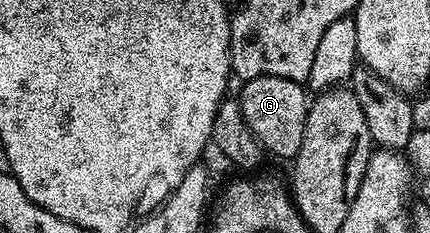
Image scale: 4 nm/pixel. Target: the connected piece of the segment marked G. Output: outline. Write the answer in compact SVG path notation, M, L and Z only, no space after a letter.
M256 77L247 79L241 84L242 120L267 152L286 161L293 160L294 154L300 149L300 141L304 141L304 125L308 106L308 91L303 84L285 79L284 77Z

